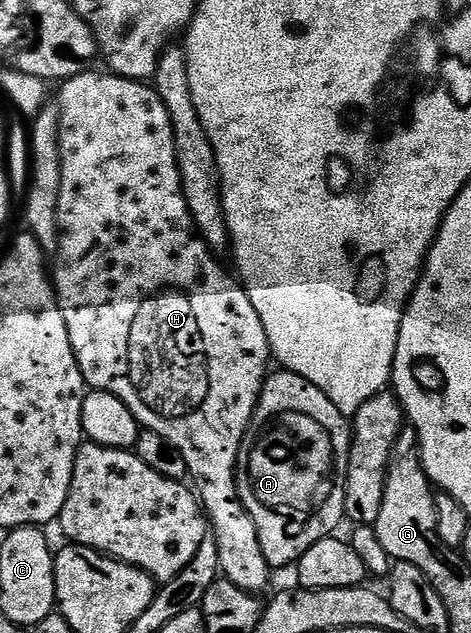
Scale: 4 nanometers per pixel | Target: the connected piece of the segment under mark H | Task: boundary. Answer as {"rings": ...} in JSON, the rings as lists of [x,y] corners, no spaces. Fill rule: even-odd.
{"rings":[[[96,70],[84,72],[75,78],[64,81],[60,85],[60,88],[61,100],[59,99],[59,107],[61,109],[61,117],[59,118],[59,154],[61,155],[61,185],[59,186],[59,210],[57,211],[59,238],[57,239],[57,251],[55,253],[55,259],[57,261],[54,264],[52,261],[51,264],[51,279],[57,294],[57,305],[63,314],[63,322],[67,322],[67,334],[71,338],[71,350],[75,350],[75,358],[79,362],[79,370],[83,374],[85,383],[90,389],[98,392],[106,392],[107,394],[115,394],[115,398],[119,398],[119,402],[123,402],[123,406],[127,406],[127,410],[131,410],[131,414],[135,414],[137,423],[141,425],[142,429],[154,432],[155,434],[163,434],[163,438],[167,438],[167,442],[171,442],[171,446],[175,446],[175,450],[179,450],[179,454],[183,454],[183,462],[187,462],[189,476],[192,479],[201,480],[198,484],[195,484],[195,492],[199,497],[199,503],[207,517],[207,524],[211,529],[211,539],[219,546],[220,575],[224,579],[230,580],[235,586],[239,586],[239,590],[250,594],[261,594],[261,591],[269,584],[271,569],[267,558],[263,558],[263,550],[259,546],[255,522],[251,522],[247,510],[241,505],[241,500],[237,496],[237,481],[235,477],[237,475],[237,454],[241,451],[241,439],[245,437],[245,432],[249,429],[249,424],[253,420],[253,412],[257,408],[257,399],[261,396],[261,388],[265,385],[265,377],[271,368],[271,353],[269,351],[269,343],[267,342],[267,330],[263,330],[263,322],[259,322],[259,314],[255,310],[255,306],[251,306],[251,298],[247,298],[245,289],[241,287],[238,277],[230,269],[229,273],[217,261],[220,259],[205,245],[203,238],[197,232],[196,226],[193,225],[193,219],[187,210],[187,202],[183,198],[183,190],[181,189],[179,166],[175,158],[175,138],[171,130],[171,118],[167,114],[167,106],[163,106],[163,98],[159,98],[157,89],[148,83],[139,80],[126,80],[123,76],[110,74],[105,70],[102,70],[102,72],[96,72]]]}

